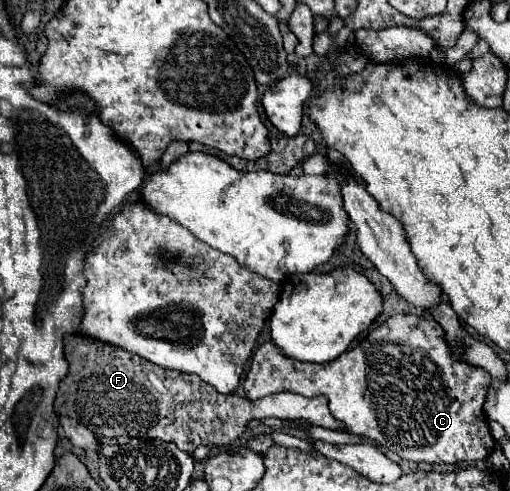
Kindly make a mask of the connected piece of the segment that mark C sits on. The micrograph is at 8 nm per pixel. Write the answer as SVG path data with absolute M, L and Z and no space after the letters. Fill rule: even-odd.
M394 315L388 321L384 321L382 325L378 325L374 331L370 331L370 335L356 345L354 349L348 349L344 355L340 355L338 359L334 359L332 363L300 363L300 361L292 361L292 359L284 359L280 355L280 351L272 345L272 341L266 341L262 347L256 349L256 353L252 355L250 361L250 369L244 381L244 391L248 399L260 399L272 393L280 393L280 391L290 391L290 393L298 393L304 397L316 397L316 395L324 395L328 399L328 407L330 413L334 415L334 419L338 419L340 423L344 423L344 431L350 435L358 435L358 437L368 437L372 441L376 441L380 447L396 453L400 459L404 461L424 461L424 463L462 463L462 461L482 461L484 457L488 457L494 451L494 437L486 425L486 415L484 415L484 399L486 399L486 391L490 385L490 375L488 371L484 371L482 367L474 367L468 363L456 363L452 359L452 355L448 353L448 347L444 343L444 331L442 327L428 315Z

